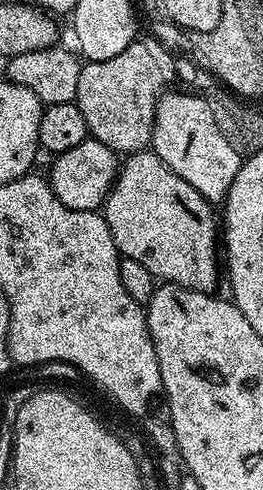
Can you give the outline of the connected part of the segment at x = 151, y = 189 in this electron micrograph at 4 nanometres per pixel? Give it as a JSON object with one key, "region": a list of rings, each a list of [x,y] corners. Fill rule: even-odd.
{"region":[[[150,148],[122,159],[115,185],[101,207],[103,219],[109,224],[109,232],[113,232],[113,240],[123,258],[137,260],[137,264],[149,268],[156,280],[202,294],[215,294],[219,278],[221,282],[221,254],[215,251],[217,214],[211,210],[214,210],[212,203],[206,202],[193,184],[185,184],[185,180],[181,180],[181,176],[177,176],[177,172],[173,172],[173,168],[169,168],[169,164],[165,164],[165,160]]]}

